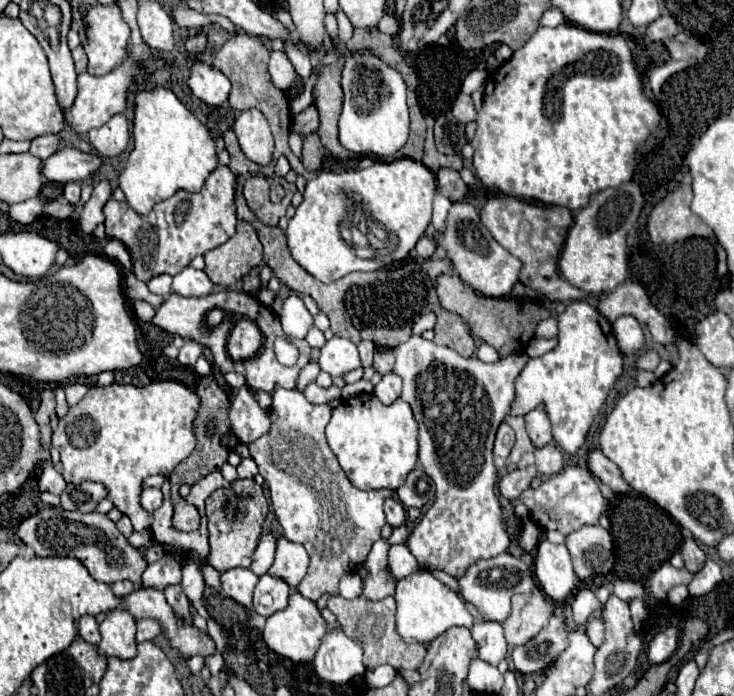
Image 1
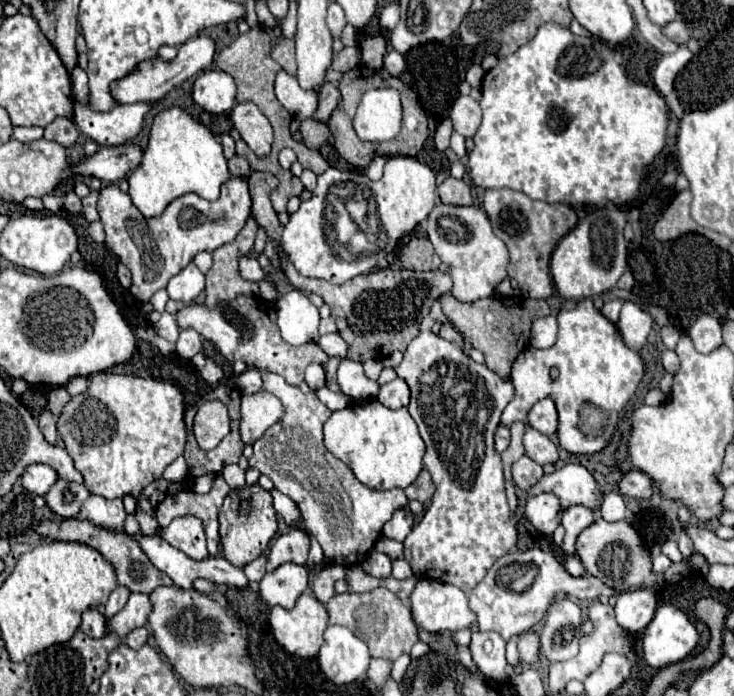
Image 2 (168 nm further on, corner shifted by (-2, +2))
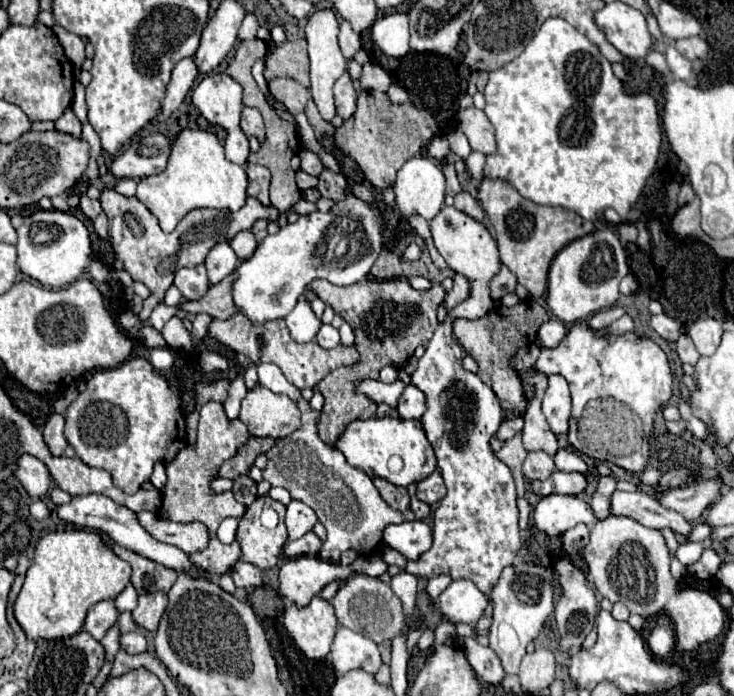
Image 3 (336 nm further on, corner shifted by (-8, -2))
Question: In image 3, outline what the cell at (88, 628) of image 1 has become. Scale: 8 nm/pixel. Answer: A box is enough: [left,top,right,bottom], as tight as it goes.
[85,600,119,640]

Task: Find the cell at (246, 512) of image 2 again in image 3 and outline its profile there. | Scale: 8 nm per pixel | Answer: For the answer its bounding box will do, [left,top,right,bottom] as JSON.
[237,496,287,570]

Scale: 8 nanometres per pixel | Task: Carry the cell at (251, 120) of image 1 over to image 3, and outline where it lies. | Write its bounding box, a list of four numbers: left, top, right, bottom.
[241,108,265,142]

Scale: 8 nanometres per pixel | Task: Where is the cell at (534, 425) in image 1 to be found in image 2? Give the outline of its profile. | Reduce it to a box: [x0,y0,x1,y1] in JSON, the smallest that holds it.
[527,398,557,436]

